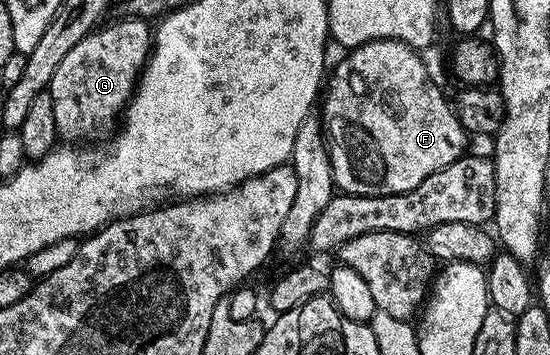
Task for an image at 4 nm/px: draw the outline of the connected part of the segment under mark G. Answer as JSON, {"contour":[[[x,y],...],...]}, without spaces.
{"contour":[[[121,17],[118,23],[104,27],[83,37],[83,41],[79,41],[63,61],[59,61],[59,69],[55,69],[55,77],[51,77],[49,82],[47,90],[55,105],[55,125],[62,140],[104,140],[101,138],[118,126],[129,100],[134,96],[139,72],[149,58],[151,27],[146,20]]]}

